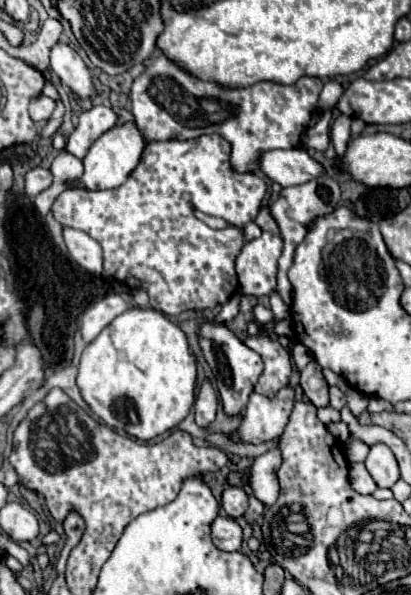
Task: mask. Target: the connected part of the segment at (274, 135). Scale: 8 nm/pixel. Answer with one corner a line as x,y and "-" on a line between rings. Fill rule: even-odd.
160,53
132,83
132,115
146,141
196,139
204,133
218,133
232,145
232,169
236,173
254,173
262,153
300,145
322,85
320,77
300,77
294,85
262,81
252,87
228,89
216,81
202,81
186,73
176,61

